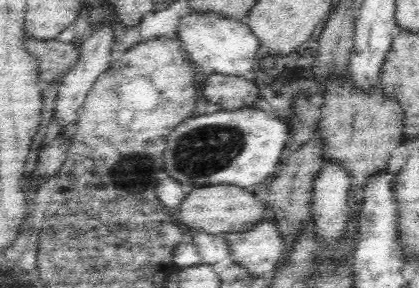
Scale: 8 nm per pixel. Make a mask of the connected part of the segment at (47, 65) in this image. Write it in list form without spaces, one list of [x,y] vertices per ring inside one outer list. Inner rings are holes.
[[[91,30],[86,31],[78,44],[58,42],[57,40],[41,41],[28,37],[23,38],[25,51],[37,59],[38,80],[44,84],[65,76],[75,66],[75,62],[78,62],[78,48],[81,48],[83,40],[89,34],[91,34]]]

